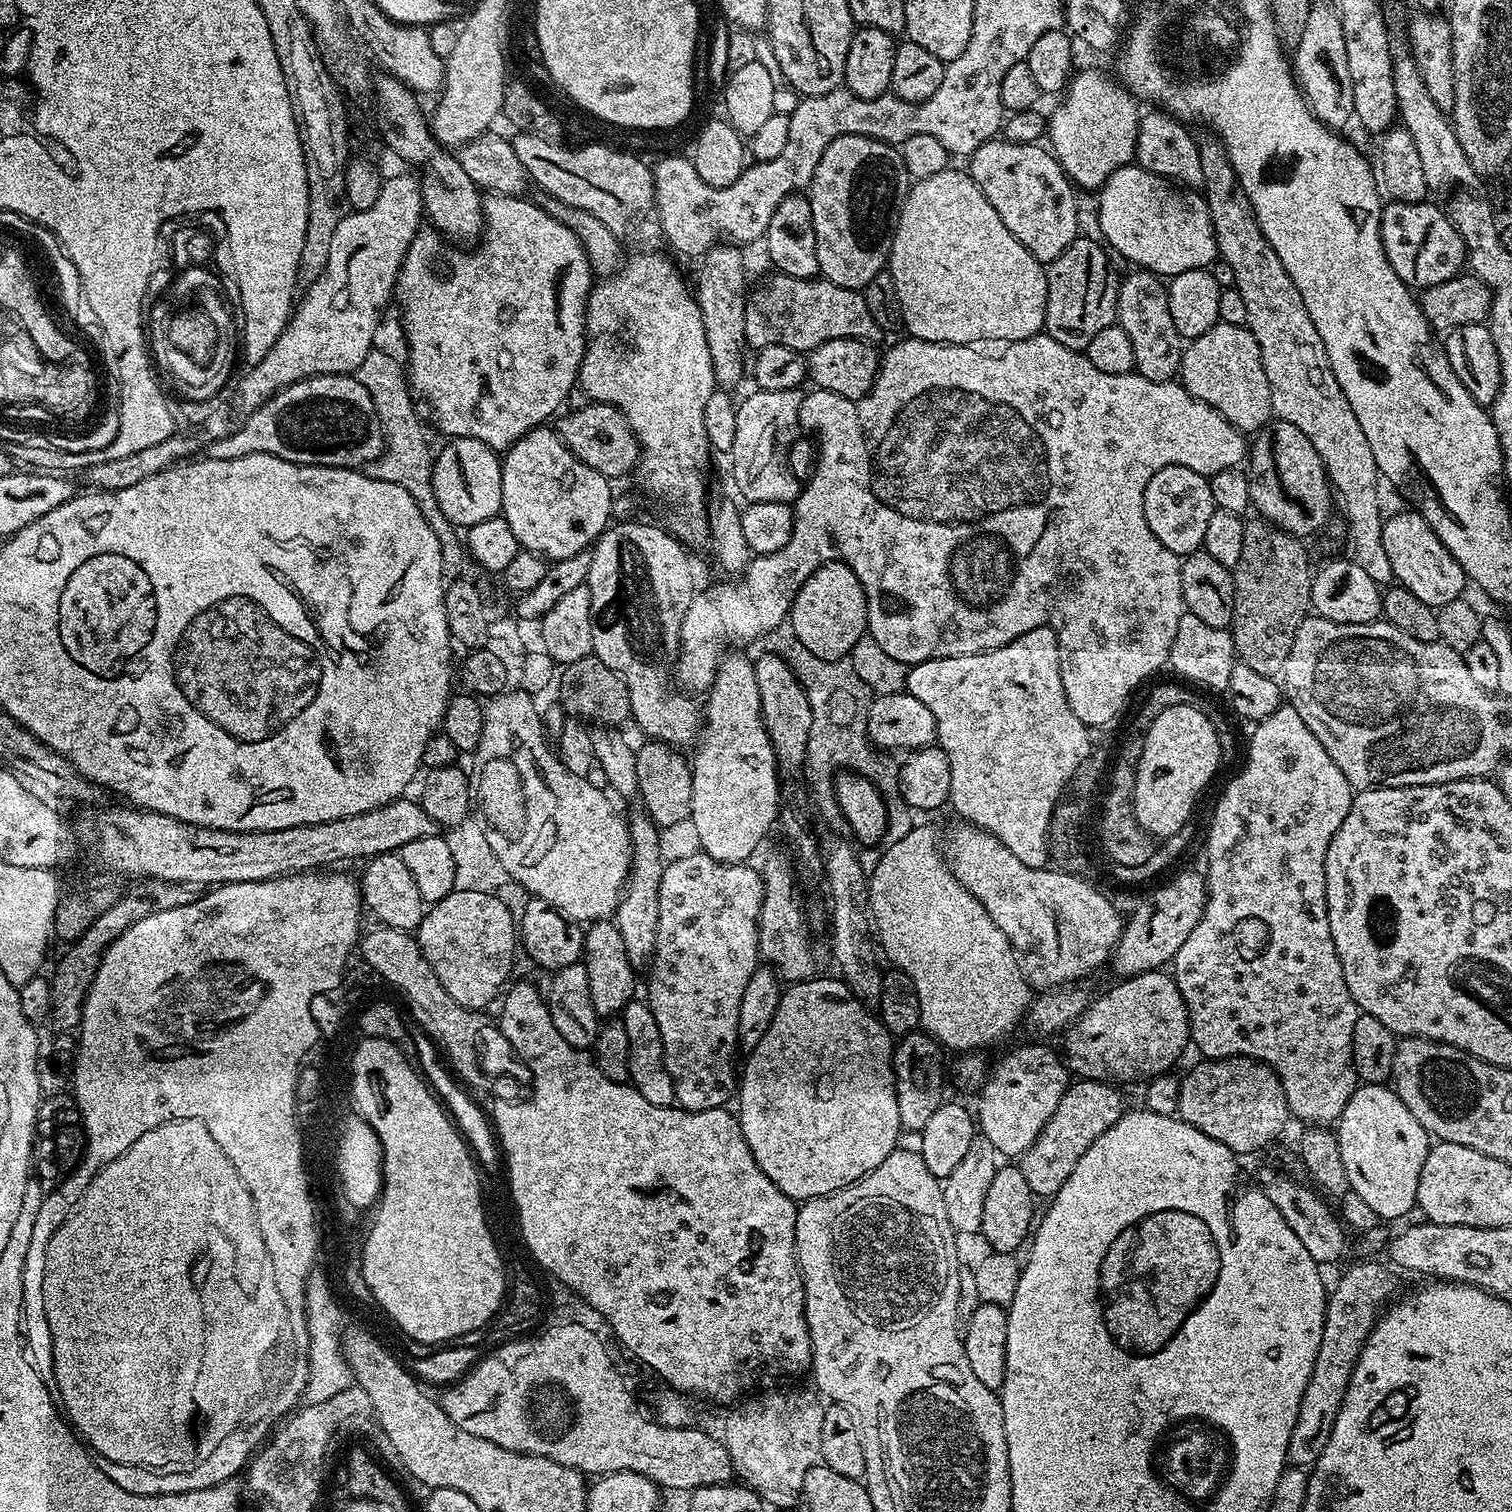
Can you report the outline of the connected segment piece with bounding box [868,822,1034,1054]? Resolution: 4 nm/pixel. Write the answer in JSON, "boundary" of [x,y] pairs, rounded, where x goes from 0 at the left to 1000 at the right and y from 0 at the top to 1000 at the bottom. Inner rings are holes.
{"boundary":[[[610,544],[606,544],[598,554],[588,558],[585,561],[586,562],[584,562],[581,564],[580,573],[577,579],[574,581],[575,608],[578,612],[578,619],[581,622],[581,629],[584,630],[586,635],[586,632],[587,632],[587,635],[590,637],[588,638],[591,641],[599,643],[602,647],[602,649],[604,649],[604,655],[607,655],[608,680],[610,682],[618,686],[625,694],[629,694],[630,693],[632,697],[643,697],[646,694],[651,694],[648,693],[657,690],[658,688],[663,687],[674,675],[678,674],[684,661],[683,654],[681,653],[680,647],[676,644],[672,629],[670,628],[665,618],[663,618],[663,615],[660,615],[660,612],[657,611],[657,607],[655,607],[655,604],[652,604],[652,599],[649,599],[649,597],[647,597],[647,594],[644,594],[644,591],[642,591],[642,589],[639,589],[639,586],[636,586],[636,583],[634,583],[634,581],[631,581],[631,578],[627,575],[626,569],[624,568],[622,554],[619,554],[619,550],[615,546],[610,545]]]}

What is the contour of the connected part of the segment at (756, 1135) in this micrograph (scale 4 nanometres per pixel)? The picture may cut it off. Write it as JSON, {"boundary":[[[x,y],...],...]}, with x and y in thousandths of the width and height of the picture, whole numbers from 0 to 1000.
{"boundary":[[[535,647],[528,649],[524,649],[521,651],[516,657],[516,662],[515,663],[515,668],[512,668],[512,676],[509,676],[509,681],[507,681],[507,684],[504,684],[504,689],[501,689],[501,692],[499,692],[499,694],[494,696],[492,704],[492,709],[491,706],[491,711],[488,714],[488,728],[489,725],[489,735],[488,735],[488,740],[489,742],[489,747],[493,753],[493,755],[496,758],[496,763],[499,763],[499,769],[501,769],[501,771],[504,774],[504,776],[507,776],[507,779],[509,779],[509,782],[512,782],[512,784],[515,784],[515,787],[517,787],[517,790],[520,790],[523,794],[531,795],[533,794],[538,794],[542,791],[548,791],[550,788],[556,788],[558,786],[561,786],[563,783],[569,780],[573,776],[575,776],[581,771],[583,771],[583,769],[586,769],[586,766],[589,762],[593,761],[594,755],[593,753],[597,751],[597,747],[595,745],[595,740],[594,739],[594,724],[593,723],[593,711],[591,710],[591,705],[590,704],[590,697],[591,695],[591,686],[589,683],[585,680],[583,676],[581,671],[575,665],[572,664],[571,661],[564,657],[561,654],[560,651],[558,647],[552,647],[553,648],[542,648],[543,647]]]}

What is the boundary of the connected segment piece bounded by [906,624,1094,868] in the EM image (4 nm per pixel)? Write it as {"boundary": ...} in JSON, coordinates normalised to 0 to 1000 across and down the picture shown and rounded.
{"boundary":[[[693,413],[687,414],[684,417],[679,417],[671,425],[668,425],[662,429],[656,429],[654,431],[647,431],[641,434],[634,434],[634,435],[620,435],[620,437],[613,437],[609,439],[604,439],[601,442],[601,452],[599,456],[607,464],[610,464],[612,470],[618,472],[619,478],[619,489],[620,494],[624,497],[626,501],[628,501],[628,534],[633,537],[634,542],[638,545],[643,545],[645,548],[654,550],[671,567],[676,567],[679,573],[685,574],[691,573],[694,571],[693,565],[693,547],[696,536],[701,531],[704,526],[704,521],[709,516],[709,513],[716,507],[720,503],[720,499],[724,497],[724,493],[720,489],[721,483],[720,479],[717,479],[710,470],[708,470],[708,464],[705,462],[705,456],[702,454],[702,443],[701,442],[701,425],[698,421],[698,417]]]}

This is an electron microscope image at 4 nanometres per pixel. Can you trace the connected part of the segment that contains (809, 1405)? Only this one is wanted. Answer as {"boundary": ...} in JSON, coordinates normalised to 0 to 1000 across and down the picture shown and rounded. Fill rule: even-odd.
{"boundary":[[[512,919],[493,925],[483,933],[485,933],[476,948],[483,962],[485,974],[510,997],[521,997],[528,995],[533,973],[542,968],[546,929],[537,921]]]}

